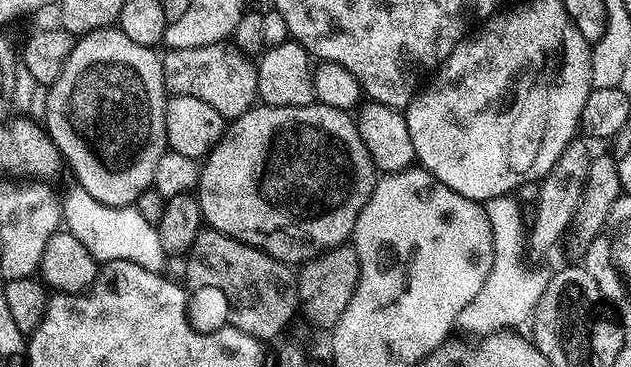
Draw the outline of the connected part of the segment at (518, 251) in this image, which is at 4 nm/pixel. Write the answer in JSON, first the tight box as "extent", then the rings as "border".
{"extent":[458,194,548,337],"border":[[[514,194],[498,195],[486,200],[489,225],[493,229],[493,269],[489,269],[489,277],[485,277],[485,285],[481,285],[481,293],[465,305],[459,314],[458,330],[468,331],[476,337],[494,335],[497,331],[519,329],[534,316],[537,301],[541,301],[541,293],[545,293],[548,272],[529,271],[523,265],[523,247],[525,251],[525,219],[519,199]]]}

